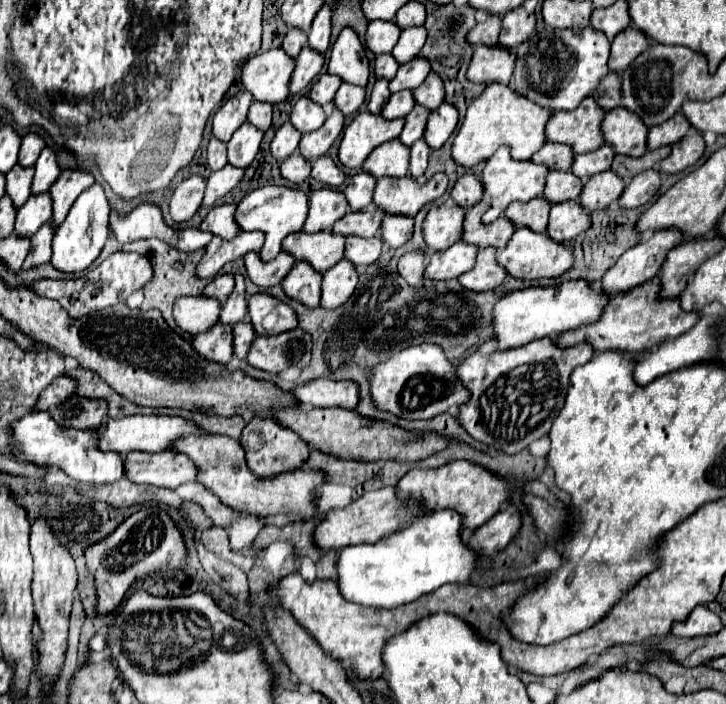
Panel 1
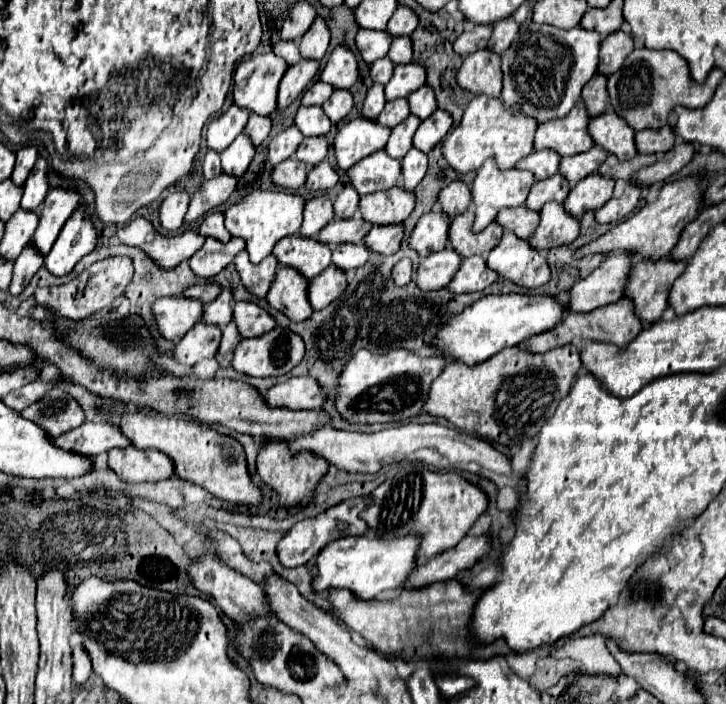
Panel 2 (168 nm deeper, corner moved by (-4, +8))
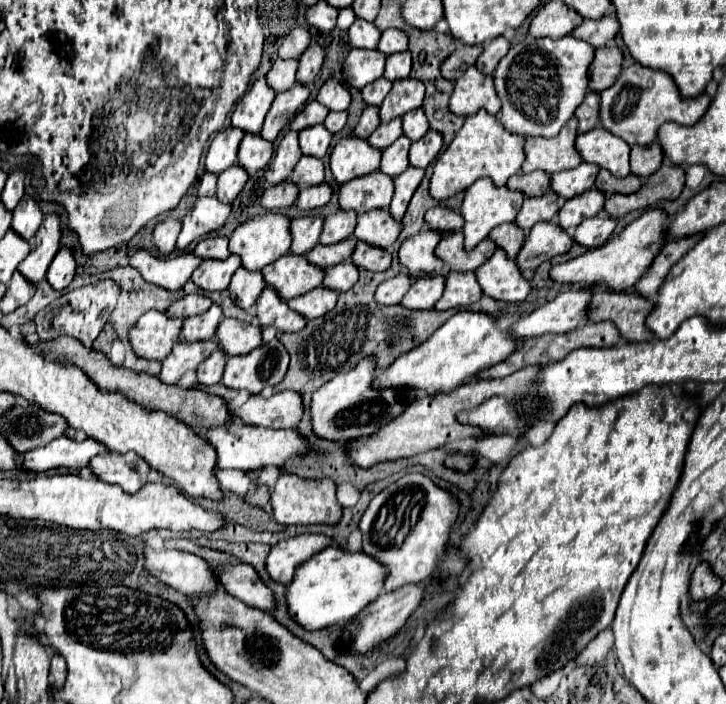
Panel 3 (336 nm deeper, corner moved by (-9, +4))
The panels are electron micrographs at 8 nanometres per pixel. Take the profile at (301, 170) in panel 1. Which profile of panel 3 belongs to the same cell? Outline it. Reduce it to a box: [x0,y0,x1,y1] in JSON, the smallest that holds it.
[261,182,299,210]

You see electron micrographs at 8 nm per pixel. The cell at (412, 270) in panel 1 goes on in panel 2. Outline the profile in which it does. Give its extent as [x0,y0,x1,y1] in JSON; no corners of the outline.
[392,258,412,286]

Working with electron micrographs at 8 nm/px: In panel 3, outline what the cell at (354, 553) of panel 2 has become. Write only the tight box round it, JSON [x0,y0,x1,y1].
[285,546,385,632]

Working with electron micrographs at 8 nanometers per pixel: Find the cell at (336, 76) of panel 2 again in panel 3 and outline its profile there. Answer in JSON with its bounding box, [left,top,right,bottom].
[317,80,351,112]

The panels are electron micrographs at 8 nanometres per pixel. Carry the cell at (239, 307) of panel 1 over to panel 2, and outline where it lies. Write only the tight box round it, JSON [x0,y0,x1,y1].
[202,286,234,326]

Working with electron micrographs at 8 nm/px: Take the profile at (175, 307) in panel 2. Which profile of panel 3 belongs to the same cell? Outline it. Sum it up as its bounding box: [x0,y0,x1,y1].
[129,312,183,360]

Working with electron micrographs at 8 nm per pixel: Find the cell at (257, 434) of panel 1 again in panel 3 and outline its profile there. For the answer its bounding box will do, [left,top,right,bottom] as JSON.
[271,474,341,526]

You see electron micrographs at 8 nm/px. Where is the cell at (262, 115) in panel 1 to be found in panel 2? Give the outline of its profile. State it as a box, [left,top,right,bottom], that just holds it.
[244,112,272,146]

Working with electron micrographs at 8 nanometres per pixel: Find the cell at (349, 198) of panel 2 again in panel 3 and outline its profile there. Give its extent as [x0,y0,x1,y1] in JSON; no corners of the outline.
[319,212,355,244]

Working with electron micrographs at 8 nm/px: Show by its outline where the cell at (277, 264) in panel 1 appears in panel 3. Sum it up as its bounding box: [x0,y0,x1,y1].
[229,268,265,310]

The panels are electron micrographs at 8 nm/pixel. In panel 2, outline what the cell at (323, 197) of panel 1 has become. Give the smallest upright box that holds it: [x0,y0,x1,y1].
[300,196,334,236]

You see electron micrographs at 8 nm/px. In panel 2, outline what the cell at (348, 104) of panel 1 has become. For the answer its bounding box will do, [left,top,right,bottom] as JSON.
[322,90,354,124]

